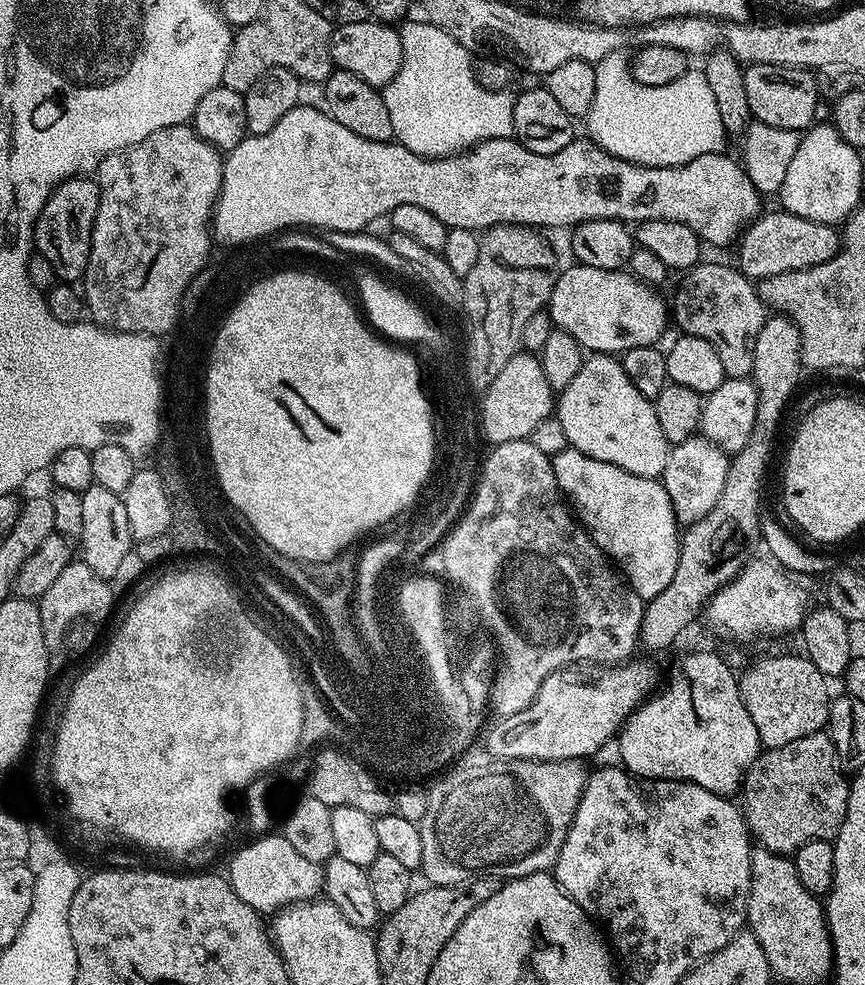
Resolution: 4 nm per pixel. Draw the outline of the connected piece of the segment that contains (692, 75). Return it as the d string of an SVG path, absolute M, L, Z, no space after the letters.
M627 51L606 54L606 58L599 60L594 67L597 90L594 91L593 104L586 115L589 132L587 135L602 150L626 162L634 162L647 168L669 168L688 164L694 158L702 158L702 154L725 151L726 133L722 126L722 114L718 114L718 102L714 102L710 86L706 86L703 71L689 70L682 74L682 78L678 78L678 82L670 82L670 86L642 86L642 82L632 77Z

